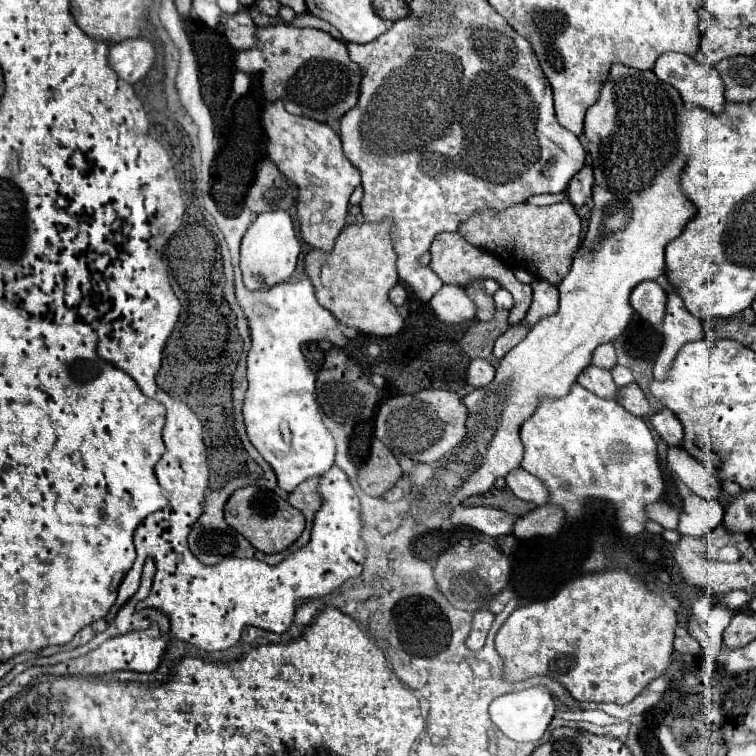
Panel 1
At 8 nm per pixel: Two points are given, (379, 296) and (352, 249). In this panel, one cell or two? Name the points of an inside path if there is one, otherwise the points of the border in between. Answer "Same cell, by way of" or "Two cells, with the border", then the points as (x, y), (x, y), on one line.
Same cell, by way of (379, 286)

